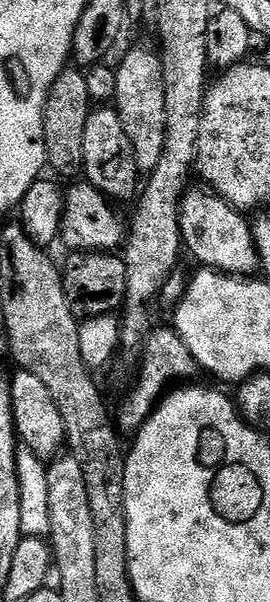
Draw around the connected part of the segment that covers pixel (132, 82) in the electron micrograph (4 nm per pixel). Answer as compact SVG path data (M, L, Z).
M134 46L116 66L116 96L112 103L118 111L124 132L128 132L128 141L132 143L132 152L136 152L136 164L139 171L151 172L160 163L164 151L165 104L164 68L162 56L150 46Z

